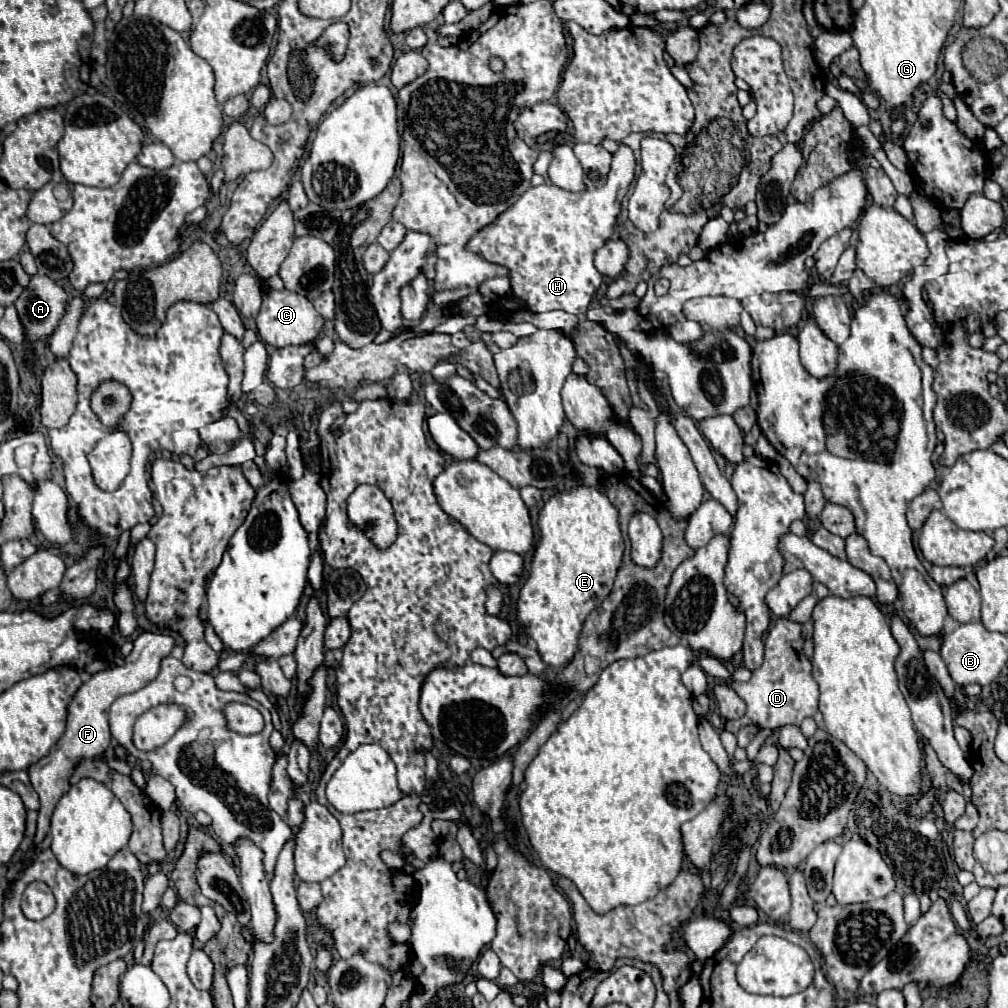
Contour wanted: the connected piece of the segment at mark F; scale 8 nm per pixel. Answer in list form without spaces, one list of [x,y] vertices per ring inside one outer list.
[[[150,630],[150,632],[142,632],[136,640],[134,640],[134,648],[132,652],[124,658],[122,666],[106,666],[106,670],[92,674],[74,694],[72,702],[68,704],[68,722],[66,722],[66,732],[64,736],[56,742],[54,750],[50,750],[50,754],[46,758],[42,758],[40,762],[36,762],[34,766],[28,768],[30,774],[30,782],[34,786],[34,790],[40,796],[40,810],[38,810],[38,832],[34,842],[38,844],[50,830],[50,816],[58,804],[58,800],[62,798],[62,794],[68,792],[70,788],[70,776],[74,774],[76,764],[82,758],[100,758],[102,754],[106,754],[106,750],[110,748],[110,726],[108,726],[108,712],[112,702],[118,696],[124,694],[132,694],[136,690],[140,690],[142,686],[150,684],[158,670],[160,670],[160,660],[164,656],[168,656],[174,648],[174,636],[170,632],[158,632],[158,630]]]

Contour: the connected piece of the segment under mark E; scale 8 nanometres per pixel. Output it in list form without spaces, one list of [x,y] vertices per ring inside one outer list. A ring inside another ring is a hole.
[[[578,486],[570,494],[554,494],[538,516],[540,542],[536,546],[530,576],[520,590],[518,622],[538,644],[538,652],[548,666],[564,666],[578,652],[578,636],[592,610],[602,606],[614,588],[614,580],[624,556],[624,538],[620,530],[618,508],[596,488]]]

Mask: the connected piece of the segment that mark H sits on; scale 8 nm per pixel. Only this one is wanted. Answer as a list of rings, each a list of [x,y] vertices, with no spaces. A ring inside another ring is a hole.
[[[620,142],[608,182],[602,188],[568,192],[550,182],[534,186],[510,210],[502,212],[494,224],[478,232],[470,240],[470,250],[510,268],[512,292],[526,300],[532,312],[558,308],[576,316],[584,314],[602,284],[602,274],[594,268],[594,254],[614,232],[620,202],[634,178],[634,168],[632,148]]]

